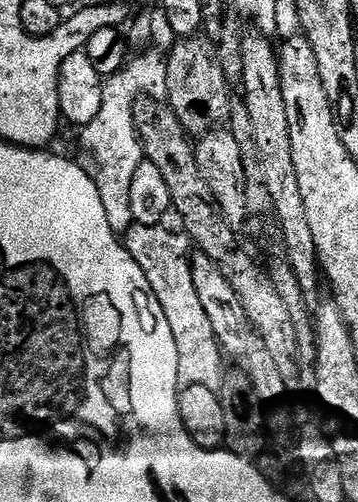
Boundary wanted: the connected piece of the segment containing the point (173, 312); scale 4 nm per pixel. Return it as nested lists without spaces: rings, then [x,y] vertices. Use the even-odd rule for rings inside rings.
[[[135,223],[125,233],[124,244],[132,255],[132,259],[140,265],[140,271],[144,271],[156,299],[160,299],[160,307],[164,307],[164,315],[168,315],[168,327],[172,327],[172,339],[176,339],[176,351],[180,355],[179,386],[199,385],[218,391],[221,390],[222,385],[224,354],[218,345],[216,331],[212,331],[212,322],[208,320],[204,306],[200,303],[199,296],[196,295],[196,283],[192,281],[192,267],[190,266],[192,242],[185,232],[173,233],[172,230],[166,228],[165,224],[139,225]]]

